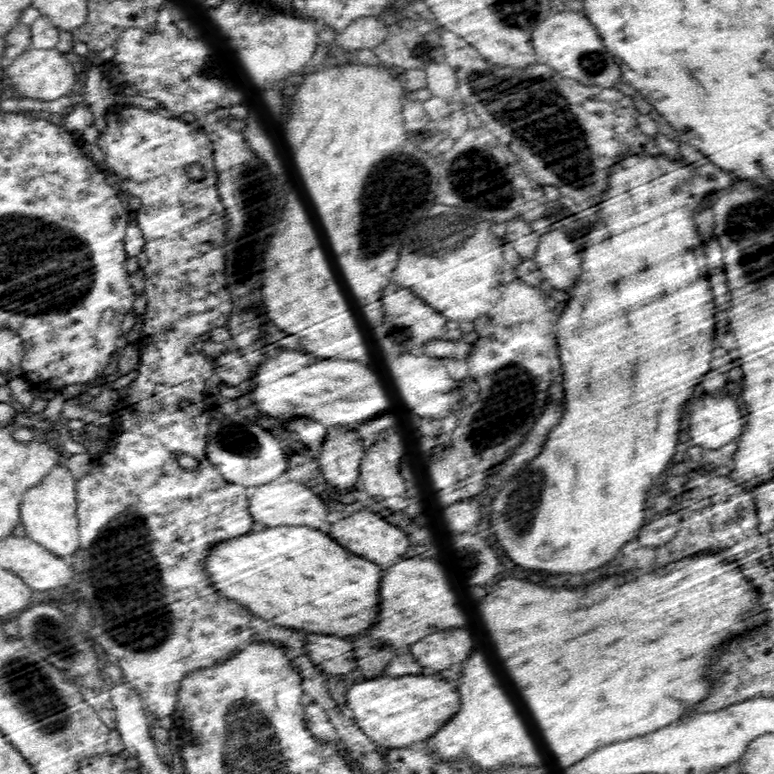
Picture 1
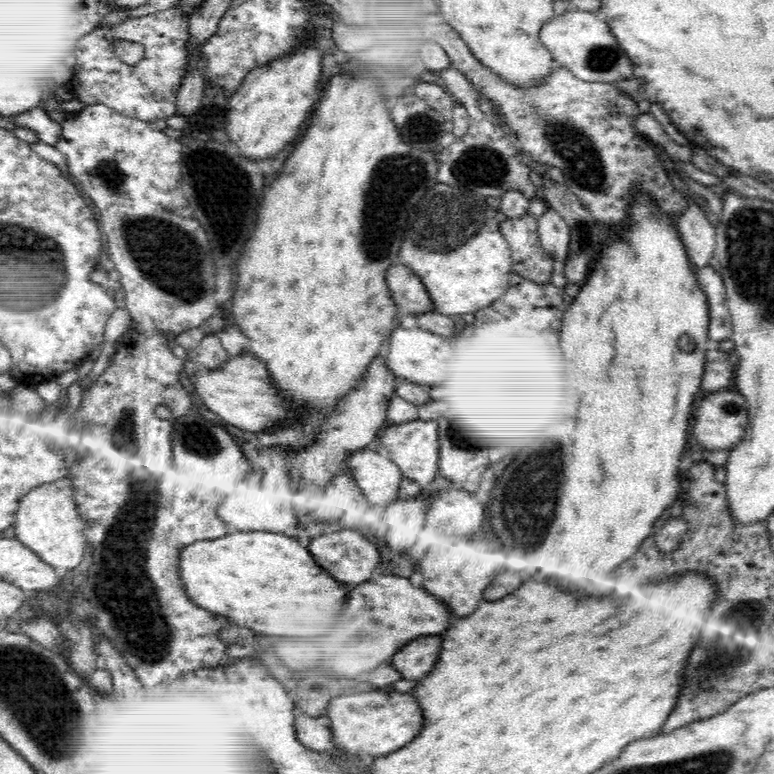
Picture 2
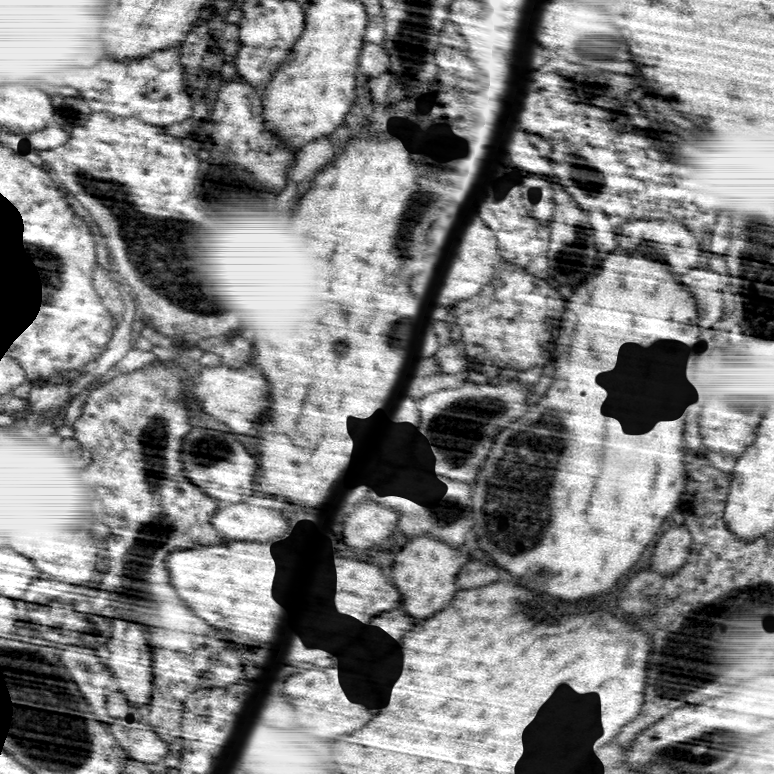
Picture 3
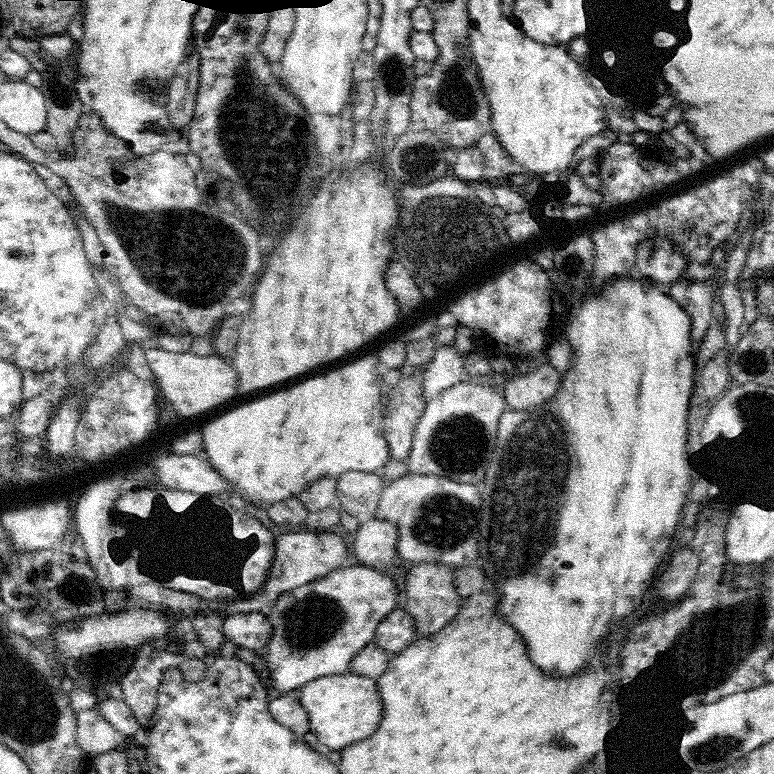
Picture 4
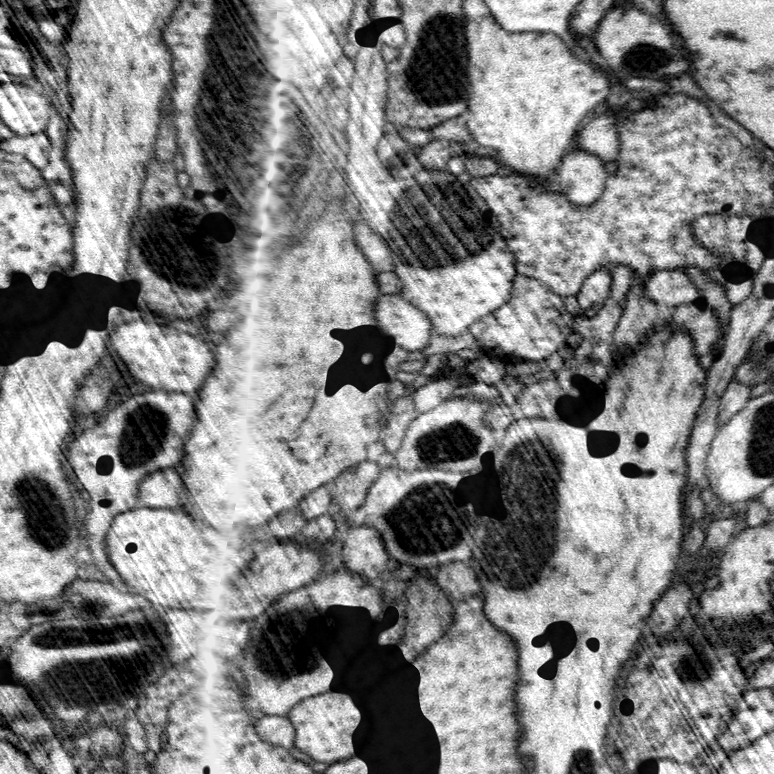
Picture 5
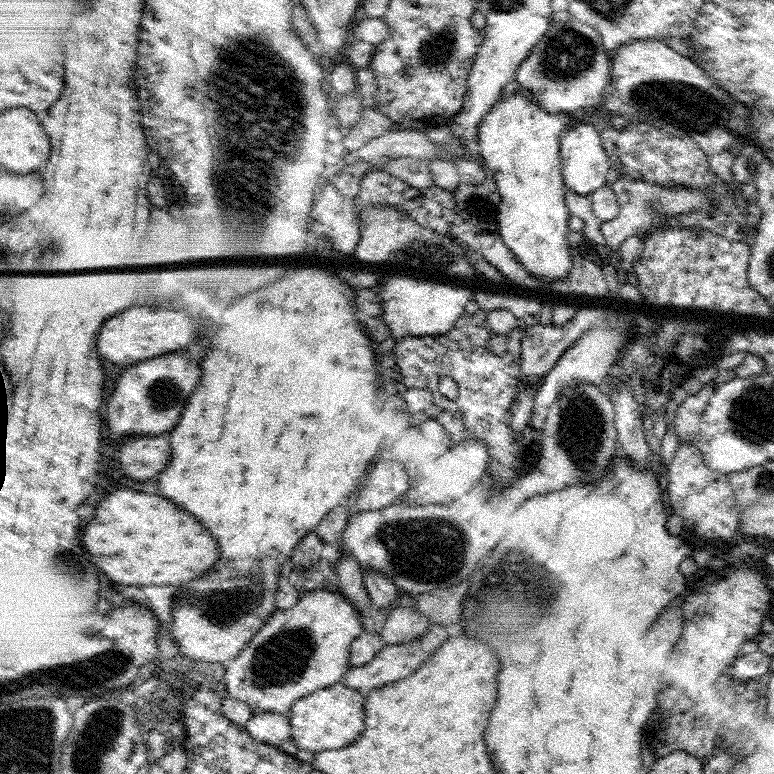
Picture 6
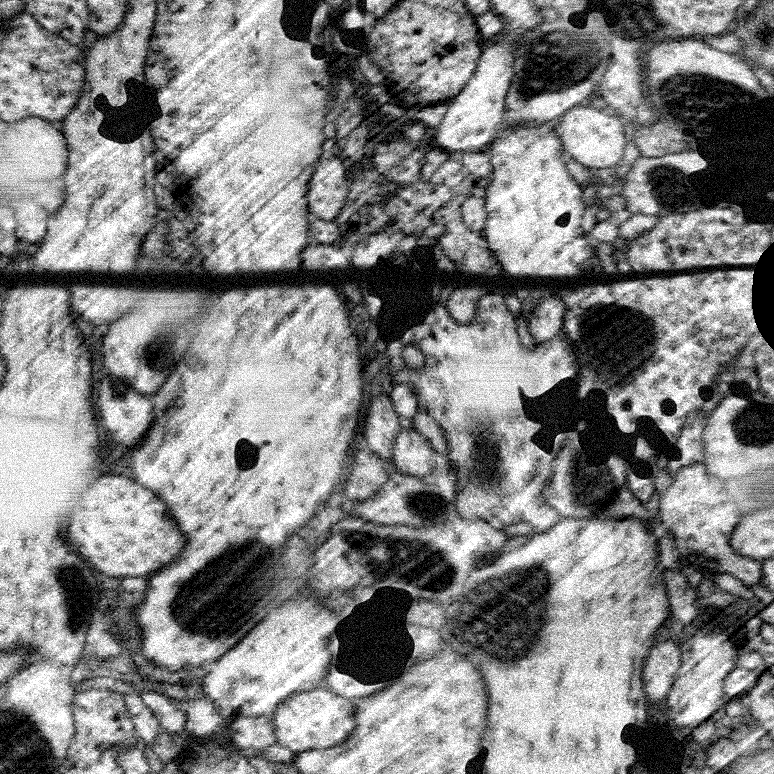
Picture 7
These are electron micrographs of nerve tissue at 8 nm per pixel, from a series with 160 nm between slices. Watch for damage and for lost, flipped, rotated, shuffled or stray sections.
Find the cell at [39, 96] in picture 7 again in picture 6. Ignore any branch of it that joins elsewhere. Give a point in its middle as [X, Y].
[27, 70]

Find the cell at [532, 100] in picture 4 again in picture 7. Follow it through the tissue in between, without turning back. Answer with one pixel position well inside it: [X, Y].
[534, 212]

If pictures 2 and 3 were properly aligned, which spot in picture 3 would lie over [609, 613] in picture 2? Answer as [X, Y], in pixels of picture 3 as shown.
[593, 601]

